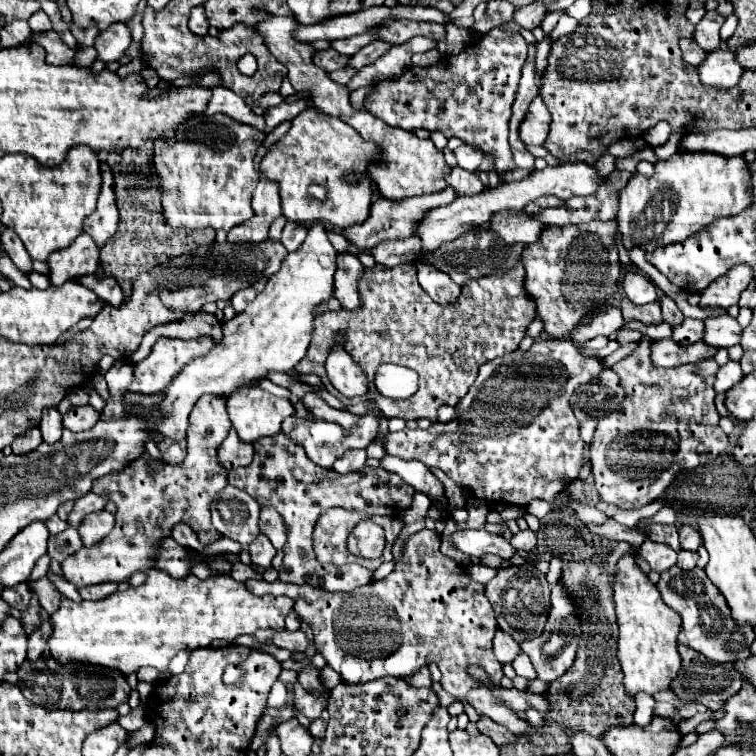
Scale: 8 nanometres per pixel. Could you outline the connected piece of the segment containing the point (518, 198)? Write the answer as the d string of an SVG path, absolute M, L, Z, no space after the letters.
M563 163L559 167L547 167L543 171L533 171L529 177L521 181L501 183L495 189L483 189L479 195L471 195L471 197L457 197L447 207L437 207L427 211L425 217L419 221L415 235L419 237L423 251L433 251L433 249L439 249L443 243L455 241L465 231L483 225L499 211L505 211L505 209L521 211L527 203L531 203L533 199L539 199L541 195L555 195L563 201L573 195L583 195L583 197L593 195L593 191L597 191L601 183L603 179L597 177L595 165L589 165L589 163Z

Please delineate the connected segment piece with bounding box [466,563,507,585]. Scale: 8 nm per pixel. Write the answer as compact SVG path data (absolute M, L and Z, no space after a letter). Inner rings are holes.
M471 563L471 565L467 565L466 571L469 571L469 575L471 575L471 579L473 579L473 581L479 581L479 583L485 585L487 581L491 581L491 579L493 579L499 569L506 567L507 566L503 566L502 564L497 568L493 568L482 564Z

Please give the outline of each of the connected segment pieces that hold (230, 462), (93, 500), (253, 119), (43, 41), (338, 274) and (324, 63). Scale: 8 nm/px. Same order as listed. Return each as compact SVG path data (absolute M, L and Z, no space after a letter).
M233 429L229 431L227 439L219 447L219 463L225 469L233 467L245 467L253 459L253 445L251 443L241 443L237 435L233 435Z
M93 491L87 493L87 495L83 495L83 497L79 497L79 499L75 501L75 507L73 507L73 511L71 511L67 523L69 523L71 527L79 527L79 525L81 525L81 519L83 519L85 515L89 515L89 513L93 513L93 511L105 509L107 501L109 501L107 495L99 495L99 493L93 493Z
M215 87L213 89L213 97L209 101L209 107L207 107L205 115L213 115L213 113L229 115L229 117L233 117L241 123L247 123L247 125L259 129L259 131L265 129L263 115L255 115L239 95L235 95L233 91L229 91L225 87Z
M49 31L49 33L43 33L43 35L35 35L33 41L39 43L41 47L45 47L49 63L53 63L53 65L73 65L77 49L69 49L55 31Z
M349 253L337 255L333 297L341 303L343 309L359 309L357 279L361 279L361 271L363 271L363 265L355 255L349 255Z
M321 49L313 53L313 63L325 71L335 71L335 69L343 69L349 57L339 55L335 49Z

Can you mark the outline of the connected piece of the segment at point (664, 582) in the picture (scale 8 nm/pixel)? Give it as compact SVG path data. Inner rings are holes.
M677 565L669 571L661 573L661 581L657 583L657 589L663 597L663 601L675 609L681 615L681 631L677 635L677 643L687 645L699 653L703 653L707 659L717 663L733 663L739 659L751 657L751 643L755 639L755 629L749 623L739 625L731 617L731 609L721 595L721 591L709 581L703 569L695 567L693 571L681 571Z

